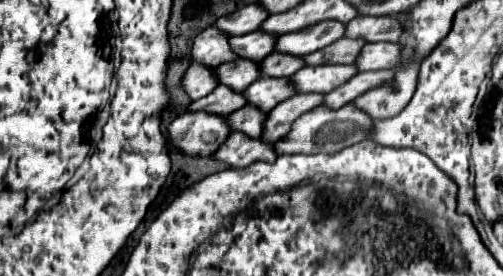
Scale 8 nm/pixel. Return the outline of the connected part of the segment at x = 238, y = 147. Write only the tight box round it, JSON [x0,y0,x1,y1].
[214,132,278,168]

